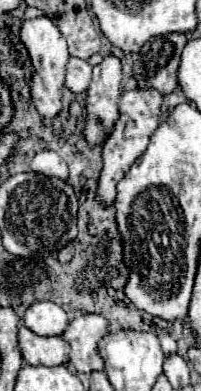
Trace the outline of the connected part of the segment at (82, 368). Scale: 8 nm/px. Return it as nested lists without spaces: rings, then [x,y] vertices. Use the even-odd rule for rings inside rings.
[[[82,314],[74,318],[62,334],[62,338],[70,342],[68,366],[84,374],[92,374],[94,370],[104,370],[102,358],[98,354],[98,340],[106,332],[108,332],[108,322],[98,314]]]

